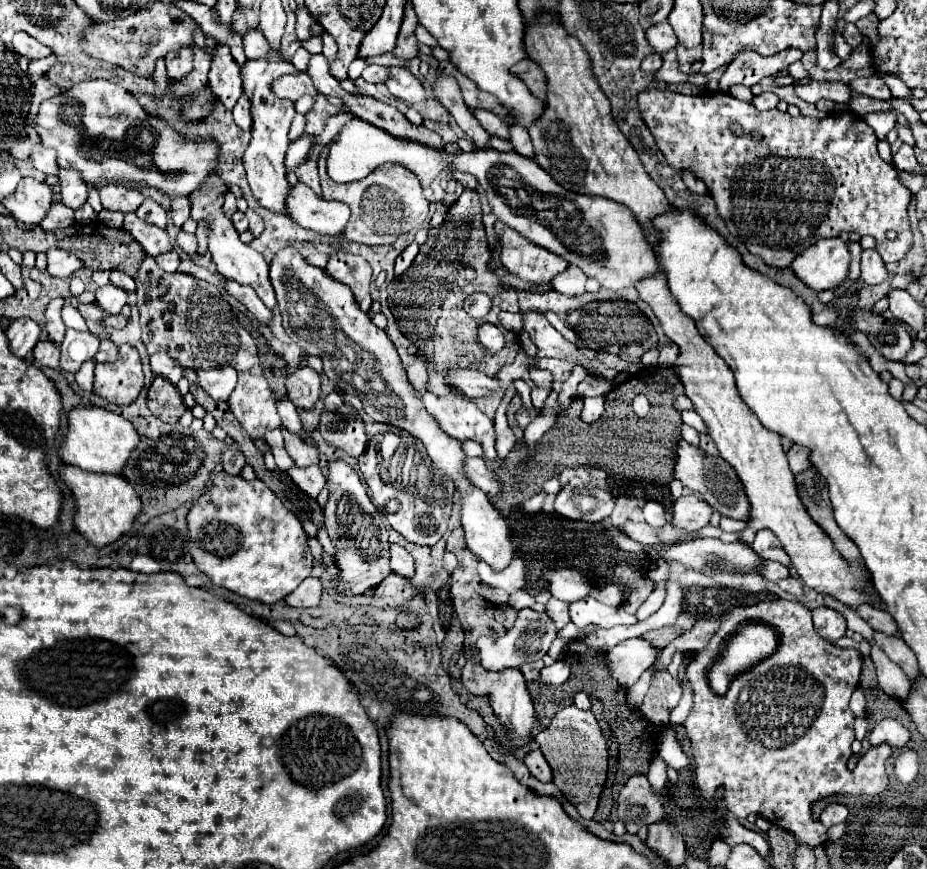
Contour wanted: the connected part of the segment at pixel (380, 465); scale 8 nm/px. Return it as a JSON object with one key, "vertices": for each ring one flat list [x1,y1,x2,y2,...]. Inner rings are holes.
{"vertices":[[367,423,365,429,369,443,357,463,377,511,383,513,389,525,407,541,427,547,435,545,443,531,443,519,451,517,451,499,455,493,451,481,447,481,441,471,435,471,423,443,413,435,385,423]]}

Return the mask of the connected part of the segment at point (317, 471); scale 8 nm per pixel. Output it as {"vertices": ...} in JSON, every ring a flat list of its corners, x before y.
{"vertices":[[311,465,311,467,305,467,305,469,301,469,301,467,291,467,289,471,285,471,289,477,291,477,291,481,303,491,303,493,307,493,307,495,311,495,311,497,317,497,319,495,319,491,325,487,325,475,323,475,323,471,321,471,321,467,319,465]]}

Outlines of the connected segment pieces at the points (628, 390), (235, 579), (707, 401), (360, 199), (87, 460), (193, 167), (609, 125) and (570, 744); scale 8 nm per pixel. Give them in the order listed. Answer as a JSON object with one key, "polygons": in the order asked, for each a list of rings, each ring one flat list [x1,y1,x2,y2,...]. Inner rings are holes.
{"polygons":[[[665,369,661,371,659,377,639,375,629,379,627,383,619,383,605,401,605,415,597,423,593,423,593,427,581,421,579,417,581,399,575,399,571,407,557,417,557,423,541,437,541,441,533,449,519,445,507,455,503,465,495,471,499,483,503,483,503,499,495,499,493,495,487,495,491,503,495,503,495,507,501,509,501,515,507,517,509,507,515,507,515,503,511,503,515,499,509,499,515,495,515,485,521,485,521,481,543,481,537,469,549,469,549,477,553,477,561,473,565,467,597,465,615,479,659,481,659,483,673,481,675,439,679,439,681,435,681,427,679,427,681,417,671,407,669,397,665,397,665,383,661,383,661,377,665,379],[635,393,649,395,651,401,649,415,645,417,635,415,631,407,631,399,635,397]],[[217,473,209,491,203,493,187,513,187,529,187,547,199,571,217,587,251,601,281,601,311,575,313,555,307,547,307,533,299,519,291,515,259,479,245,481,241,475],[227,527,235,527,241,537,227,541]],[[659,269,655,275,641,279,635,289,639,291,639,297,653,309,665,335,679,347,679,357,673,365,675,375,683,383,685,395,693,401,693,409,705,421,709,437,715,441,719,455,735,469,745,487,745,495,751,507,747,529,751,529,751,533,757,533,759,529,773,531,785,553,791,557,791,563,805,587,817,591,823,597,829,595,847,607,859,607,865,603,871,605,869,595,875,591,869,583,869,573,861,563,849,563,839,557,831,537,807,515,807,509,797,495,795,475,789,469,787,455,781,447,781,437,773,431,767,431,759,423,757,415,747,407,747,403,743,403,733,371,699,335,695,321,689,315,683,315,679,303,675,303,675,297,667,287,667,277,663,271]],[[326,155,318,159,318,172,321,184,321,199,343,201,351,207,351,219,343,229,341,239,355,241,363,245,391,245,399,235,409,233,411,229,419,229,429,213,429,203,423,197,421,183,413,171,403,165,387,163,375,169,369,177,353,183,335,183,329,179,326,170]],[[77,405,67,413,67,423,69,423,69,431,59,447,59,457,63,459,63,463,77,465,85,471,101,471,113,475,121,473,131,451,139,443,139,433,131,425,131,421,103,407]],[[105,79,77,83,75,87,59,93,57,97,43,101,33,121,35,121,35,131,41,137,41,143,57,151,59,167,81,171,87,183,99,179,103,181,103,185,121,183,119,179,127,179,129,183,145,181,147,185,161,189,169,199,173,199,173,197,189,197,191,191,195,191,199,183,207,179,207,175,215,173,215,143,209,141,185,143,185,137,177,135,161,119,149,117,139,107,137,97,129,95,119,85]],[[545,11,539,13,539,21,525,23,525,51,527,59,539,63,539,67,545,73,549,91,545,99,545,109,543,115,529,127,529,135,533,141,533,161,539,163,561,187,573,193,583,193,583,195,599,195,607,197,611,201,617,201,625,207,629,207,641,225,645,239,649,241,651,247,657,247,659,243,659,231,653,225,653,219,665,211,671,209,671,203,667,203,667,197,659,187,653,183,653,179,645,173,639,157,635,155,635,149,631,143,625,139,625,135,619,131,613,115,611,115,611,103,605,97,605,93,599,87,599,81,595,79,595,73,591,73,591,59,585,51,585,47,571,35,563,23,555,15,547,15]],[[575,705,563,707,555,715,551,725,535,737,535,741,539,743,539,749,543,751,553,771,553,783,559,787,565,799,575,805,575,809,583,819,591,819,595,815,597,801,607,777,607,761,609,761,607,739,595,715,591,711,581,711]]]}

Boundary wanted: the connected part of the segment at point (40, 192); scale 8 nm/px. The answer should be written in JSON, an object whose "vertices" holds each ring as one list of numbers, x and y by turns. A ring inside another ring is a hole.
{"vertices":[[25,177,17,185,15,193,3,199,3,207,11,213,13,219,27,225,39,225,41,219,47,215,51,201,53,201,53,193,47,183]]}

